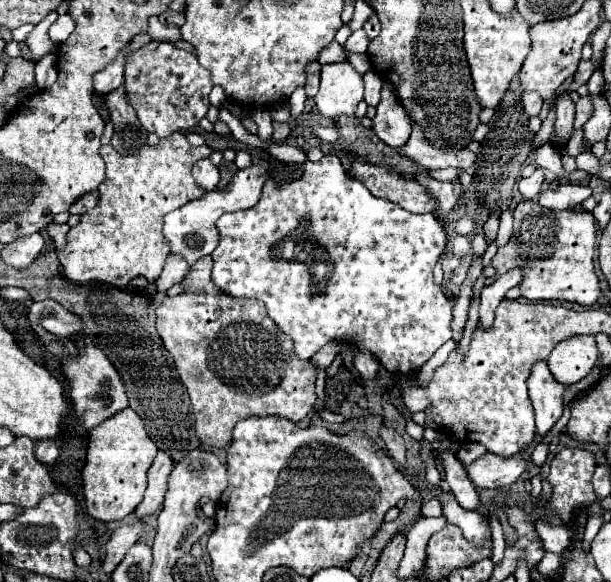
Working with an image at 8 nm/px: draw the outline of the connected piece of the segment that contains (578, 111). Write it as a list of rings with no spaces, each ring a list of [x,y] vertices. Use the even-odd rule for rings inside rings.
[[[589,96],[579,98],[579,102],[575,104],[575,124],[573,124],[573,128],[575,128],[575,130],[583,128],[583,124],[589,120],[591,114],[593,114],[593,106],[591,106],[591,102],[589,102]]]

